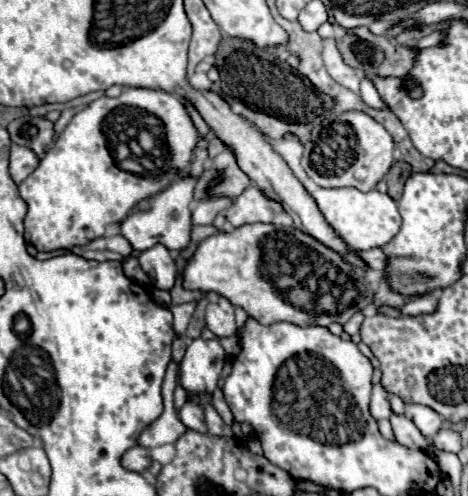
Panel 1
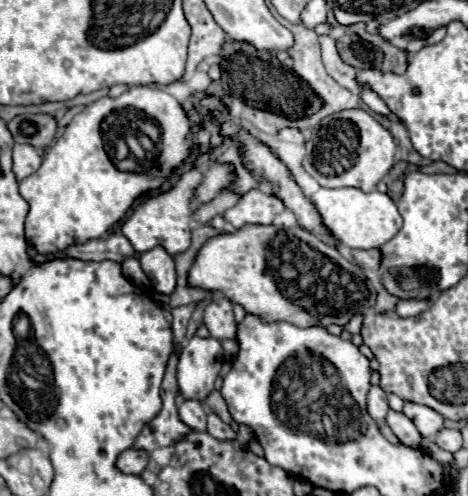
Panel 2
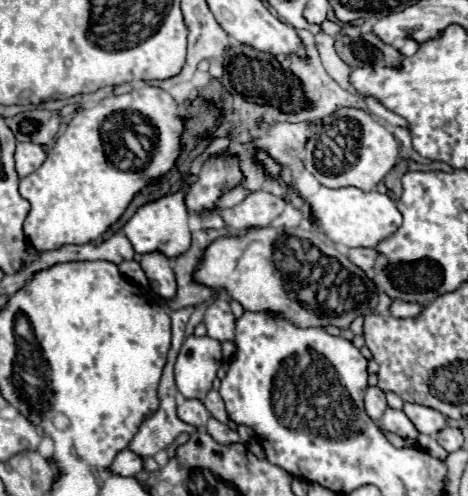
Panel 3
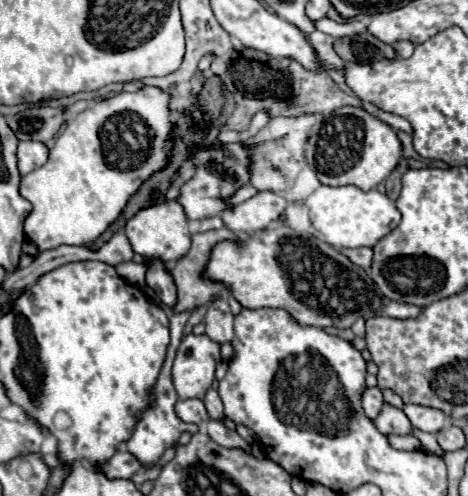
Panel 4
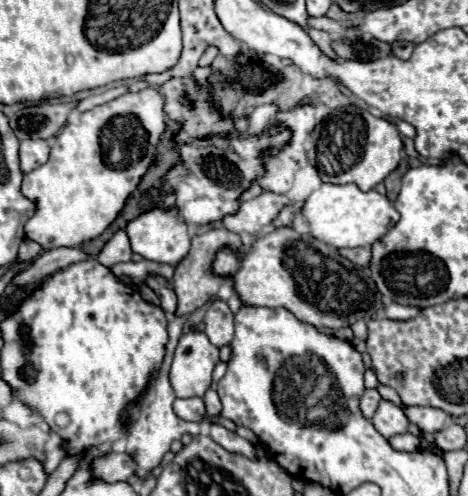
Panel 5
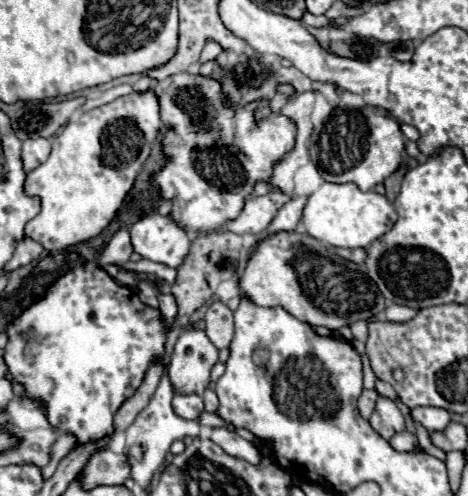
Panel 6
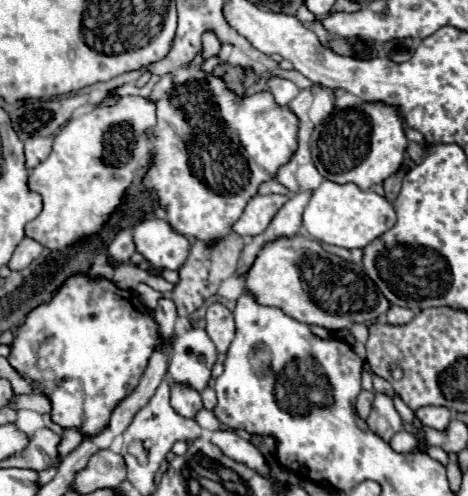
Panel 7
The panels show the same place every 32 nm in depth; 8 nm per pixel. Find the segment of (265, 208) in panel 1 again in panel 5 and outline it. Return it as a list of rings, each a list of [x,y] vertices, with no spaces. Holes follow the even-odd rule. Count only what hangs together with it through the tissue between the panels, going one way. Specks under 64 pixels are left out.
[[[264,192],[258,198],[242,202],[238,214],[224,218],[224,228],[236,234],[258,234],[266,226],[272,224],[272,220],[278,216],[278,212],[288,204],[288,198],[284,194]]]

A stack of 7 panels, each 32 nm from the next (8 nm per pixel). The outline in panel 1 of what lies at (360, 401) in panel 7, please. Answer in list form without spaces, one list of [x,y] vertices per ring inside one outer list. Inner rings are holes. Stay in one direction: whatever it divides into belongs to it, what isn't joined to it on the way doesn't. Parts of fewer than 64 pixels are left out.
[[[376,384],[372,388],[372,396],[370,396],[370,414],[376,418],[376,420],[382,420],[382,418],[388,418],[392,414],[392,408],[390,408],[390,402],[388,402],[388,392]]]

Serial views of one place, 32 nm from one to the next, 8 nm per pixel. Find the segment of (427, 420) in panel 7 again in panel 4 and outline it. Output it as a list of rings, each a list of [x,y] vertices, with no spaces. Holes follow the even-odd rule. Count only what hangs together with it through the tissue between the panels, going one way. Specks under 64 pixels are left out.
[[[406,404],[404,406],[404,414],[412,422],[412,426],[420,428],[422,432],[432,432],[432,434],[436,434],[438,430],[442,430],[444,424],[448,422],[448,418],[446,418],[444,412],[440,412],[436,408],[428,408],[428,406]]]

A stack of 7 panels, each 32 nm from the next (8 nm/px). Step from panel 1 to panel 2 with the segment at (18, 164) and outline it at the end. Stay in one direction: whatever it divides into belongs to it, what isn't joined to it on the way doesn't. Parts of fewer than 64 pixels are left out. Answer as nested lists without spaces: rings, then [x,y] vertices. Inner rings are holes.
[[[16,144],[14,146],[14,174],[16,180],[22,180],[36,172],[44,160],[44,154],[30,144]]]

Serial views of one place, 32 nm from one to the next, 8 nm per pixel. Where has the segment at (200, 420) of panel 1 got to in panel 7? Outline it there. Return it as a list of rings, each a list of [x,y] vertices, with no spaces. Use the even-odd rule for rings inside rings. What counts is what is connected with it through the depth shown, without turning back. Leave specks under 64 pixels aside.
[[[172,382],[170,384],[170,402],[172,402],[172,408],[186,418],[194,418],[196,412],[202,408],[200,394],[188,384]]]

